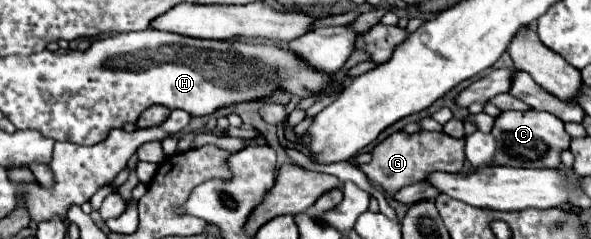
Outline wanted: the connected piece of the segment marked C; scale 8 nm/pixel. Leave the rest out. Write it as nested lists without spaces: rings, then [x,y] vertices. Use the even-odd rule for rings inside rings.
[[[539,110],[501,112],[495,118],[491,134],[497,140],[493,164],[517,168],[557,168],[561,164],[561,152],[569,148],[571,140],[563,130],[563,122],[557,116]]]

